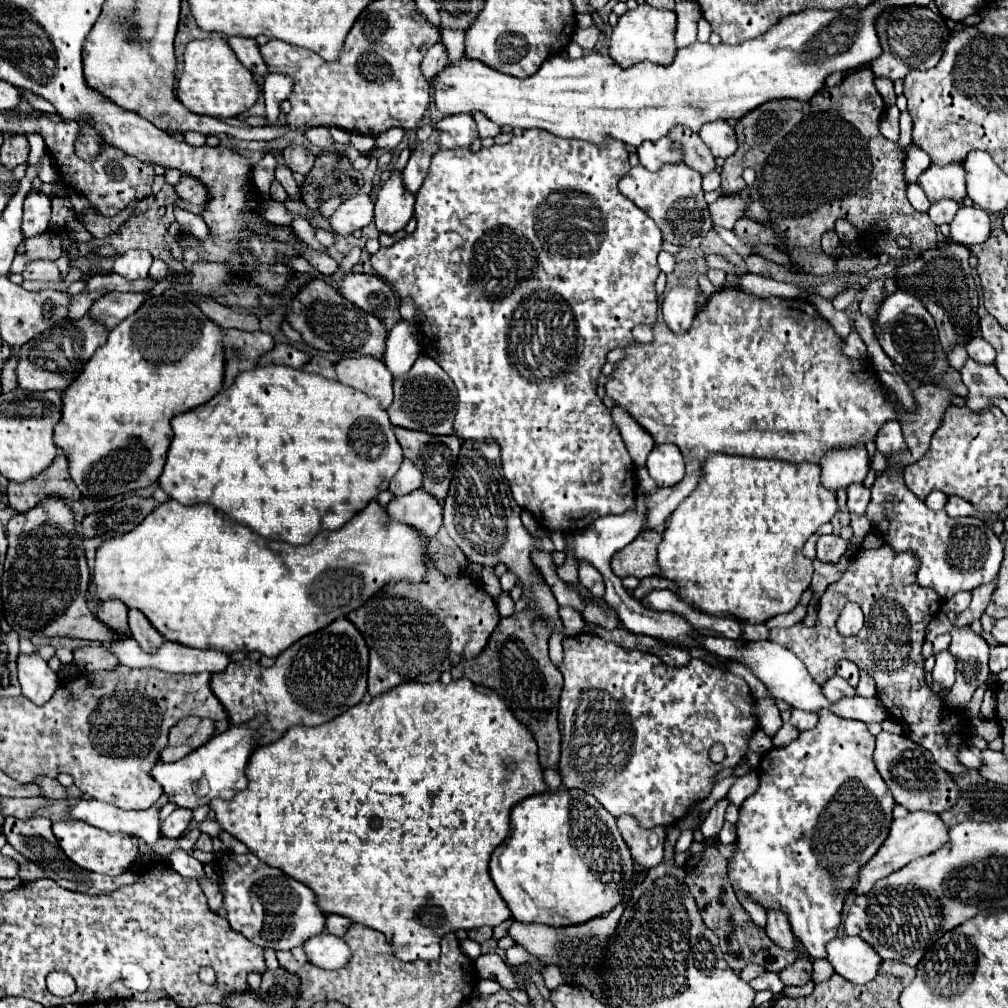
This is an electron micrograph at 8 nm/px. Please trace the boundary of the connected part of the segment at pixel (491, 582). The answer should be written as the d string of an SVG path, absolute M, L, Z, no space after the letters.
M484 566L482 571L482 582L484 590L496 600L501 594L502 589L499 582L499 577L493 573L494 566Z

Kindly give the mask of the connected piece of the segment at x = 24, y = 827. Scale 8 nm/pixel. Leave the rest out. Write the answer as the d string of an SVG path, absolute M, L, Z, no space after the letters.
M7 817L3 833L7 837L7 843L11 843L15 847L15 851L19 851L23 857L33 861L35 865L39 865L47 873L47 877L55 879L61 887L65 887L69 891L109 893L111 889L117 889L119 885L127 885L129 881L135 881L135 877L137 877L133 871L125 871L125 873L121 873L117 877L109 877L109 875L101 875L101 873L91 873L91 871L79 869L79 865L69 861L65 857L65 853L59 849L59 843L55 841L55 835L51 831L51 821L47 817L29 817L29 819Z

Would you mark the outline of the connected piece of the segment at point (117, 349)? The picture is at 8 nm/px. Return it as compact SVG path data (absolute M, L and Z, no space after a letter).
M155 295L145 301L145 309L129 315L113 331L107 343L87 361L83 373L63 391L63 417L55 425L55 445L69 457L69 469L83 497L101 501L123 495L141 487L149 487L163 471L167 449L173 437L171 417L207 403L223 387L225 375L225 329L211 321L197 303L187 297Z

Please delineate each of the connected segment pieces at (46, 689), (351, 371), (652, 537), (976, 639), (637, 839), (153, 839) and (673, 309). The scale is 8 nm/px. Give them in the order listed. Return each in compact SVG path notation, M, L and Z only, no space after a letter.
M21 653L17 657L17 673L23 695L29 697L31 701L37 701L37 705L47 703L59 685L57 673L51 671L47 661L41 659L39 653L31 655Z
M373 355L341 359L335 363L335 371L337 371L337 381L351 385L371 397L377 397L381 409L387 409L391 405L393 377L385 369L381 359Z
M647 531L641 533L635 541L631 541L625 549L615 553L611 559L613 573L617 577L653 577L661 575L661 567L657 565L657 545L661 543L661 533L659 531Z
M951 629L951 635L953 635L953 641L949 645L949 653L957 659L957 679L955 679L951 691L943 697L943 705L949 707L949 709L965 709L965 705L973 697L975 689L987 681L987 675L989 675L989 665L987 665L989 645L983 637L975 635L971 629Z
M621 815L617 817L617 827L625 843L629 845L633 859L641 867L651 869L659 865L659 861L663 859L663 843L667 837L667 825L659 825L655 829L643 829L633 815Z
M81 799L69 811L75 819L85 821L93 827L99 827L105 831L121 831L121 833L139 837L147 843L149 849L153 849L161 837L159 809L155 809L155 807L149 807L145 811L125 811L125 809L119 809L109 803L99 803L95 799L91 799L91 801Z
M675 285L665 293L665 299L661 303L663 319L675 333L685 333L693 317L697 313L697 299L705 297L701 287L687 287L687 285Z

